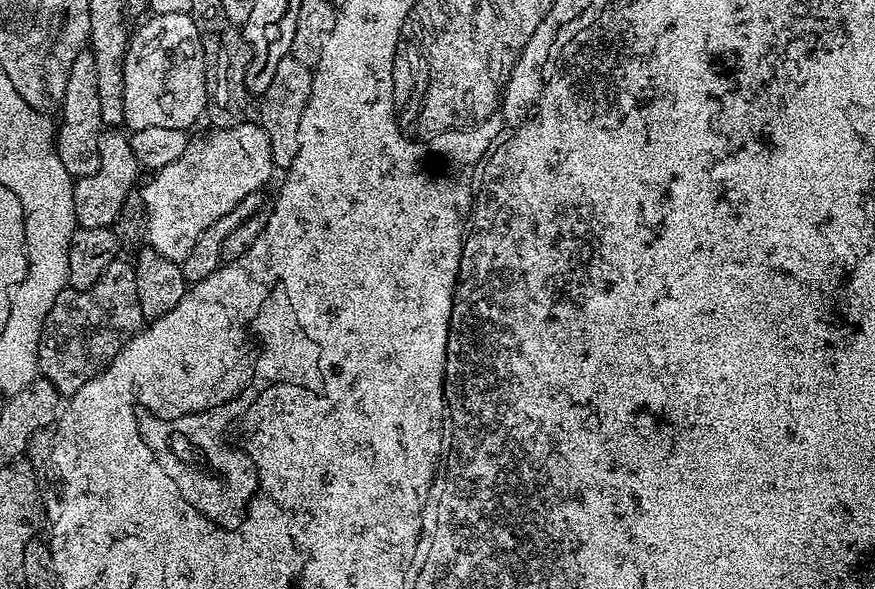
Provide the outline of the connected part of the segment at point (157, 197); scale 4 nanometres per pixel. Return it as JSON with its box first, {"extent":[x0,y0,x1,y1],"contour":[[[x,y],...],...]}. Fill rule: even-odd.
{"extent":[142,122,274,262],"contour":[[[245,122],[233,128],[212,128],[205,136],[193,135],[182,151],[182,156],[157,171],[151,177],[153,180],[142,188],[148,215],[147,247],[158,250],[162,258],[177,262],[184,260],[186,254],[190,254],[194,242],[202,238],[202,230],[206,230],[206,226],[214,226],[222,214],[230,214],[230,210],[234,210],[234,206],[238,206],[246,194],[260,192],[272,172],[274,165],[270,154],[270,138],[266,138],[266,130],[259,123]]]}

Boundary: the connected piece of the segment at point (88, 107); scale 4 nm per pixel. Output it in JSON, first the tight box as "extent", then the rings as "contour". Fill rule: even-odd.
{"extent":[55,50,105,178],"contour":[[[85,50],[78,54],[70,74],[66,78],[66,90],[62,94],[58,105],[60,124],[55,125],[56,149],[62,166],[66,168],[73,178],[89,176],[96,168],[98,162],[98,138],[105,131],[102,120],[101,103],[98,98],[97,71],[95,58],[91,51]]]}

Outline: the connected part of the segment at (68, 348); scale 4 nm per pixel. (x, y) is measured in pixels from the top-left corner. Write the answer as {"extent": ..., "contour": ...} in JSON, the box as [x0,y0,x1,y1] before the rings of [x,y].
{"extent":[38,258,145,397],"contour":[[[118,258],[90,286],[81,292],[65,287],[50,314],[46,314],[38,342],[39,375],[57,388],[61,397],[74,395],[90,378],[94,378],[108,367],[108,363],[122,350],[129,338],[135,336],[145,323],[138,302],[136,270],[124,258]]]}

